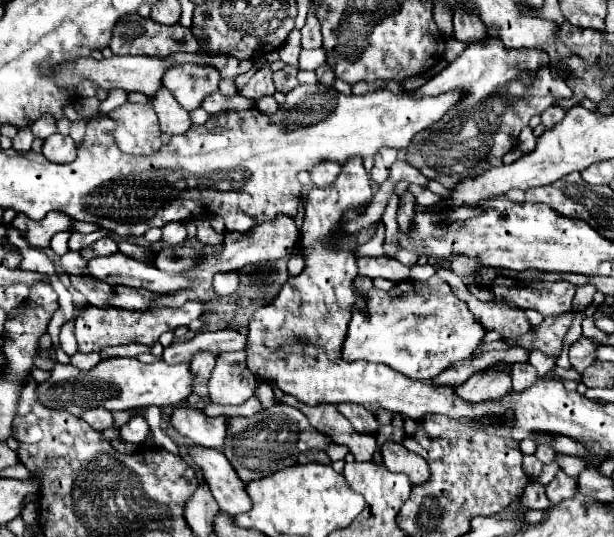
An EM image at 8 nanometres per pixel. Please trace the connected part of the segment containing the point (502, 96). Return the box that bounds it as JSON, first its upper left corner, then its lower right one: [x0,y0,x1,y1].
[407,36,573,188]

